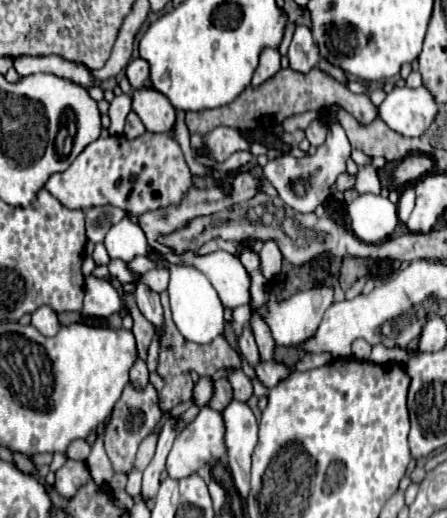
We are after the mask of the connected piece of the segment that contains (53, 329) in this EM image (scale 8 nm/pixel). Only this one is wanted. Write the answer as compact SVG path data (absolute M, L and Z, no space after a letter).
M40 306L34 314L32 314L32 326L44 334L44 336L54 336L58 330L60 330L60 324L58 324L58 316L52 308L48 306Z

